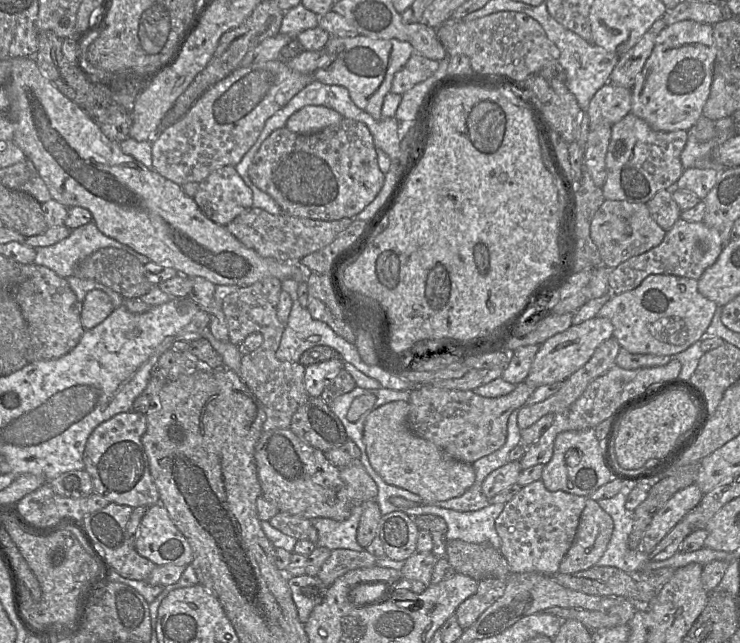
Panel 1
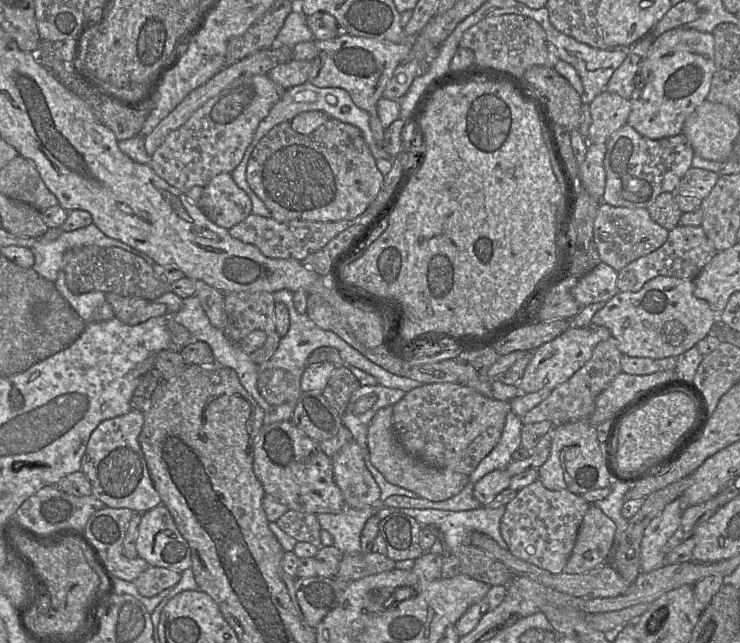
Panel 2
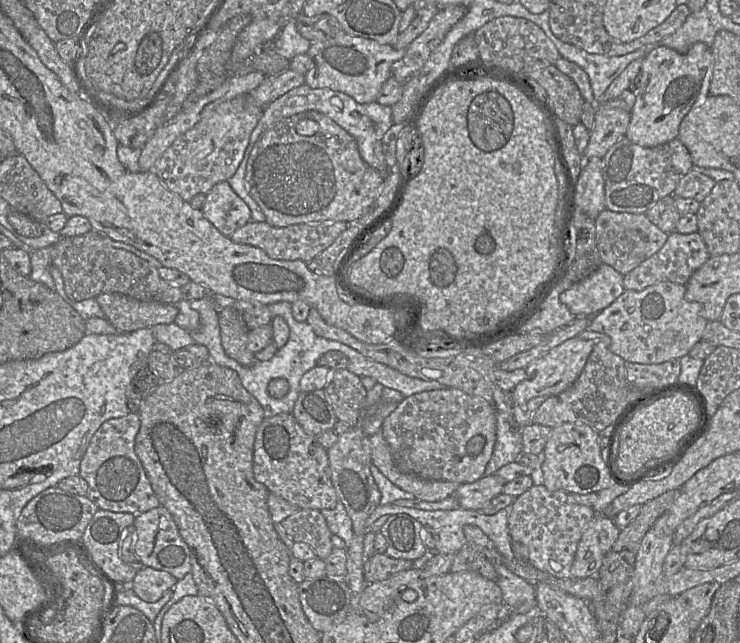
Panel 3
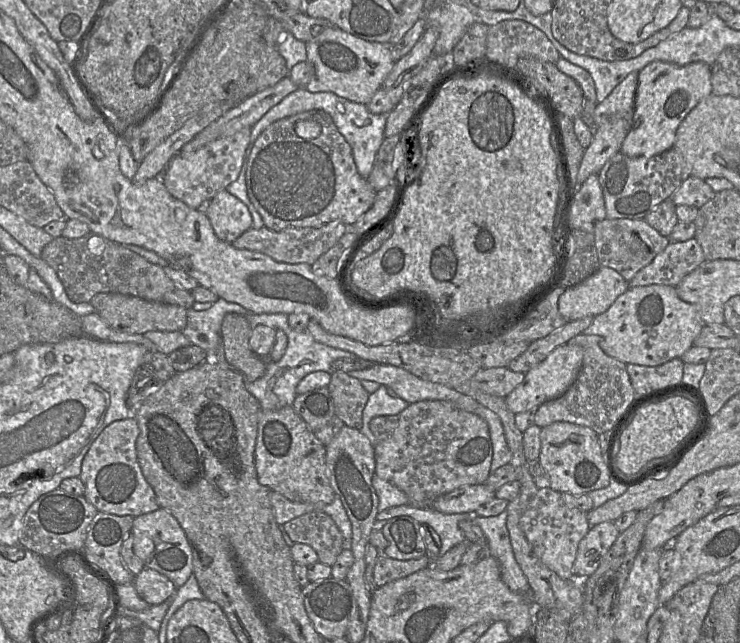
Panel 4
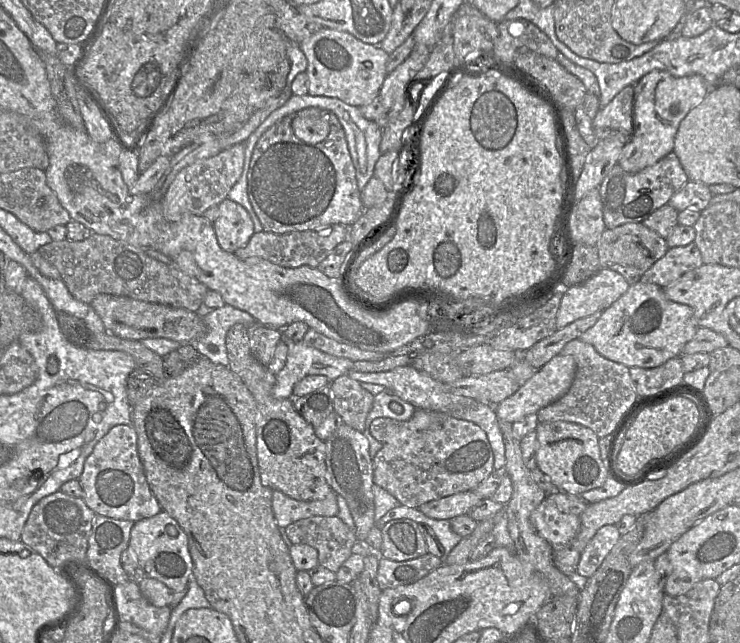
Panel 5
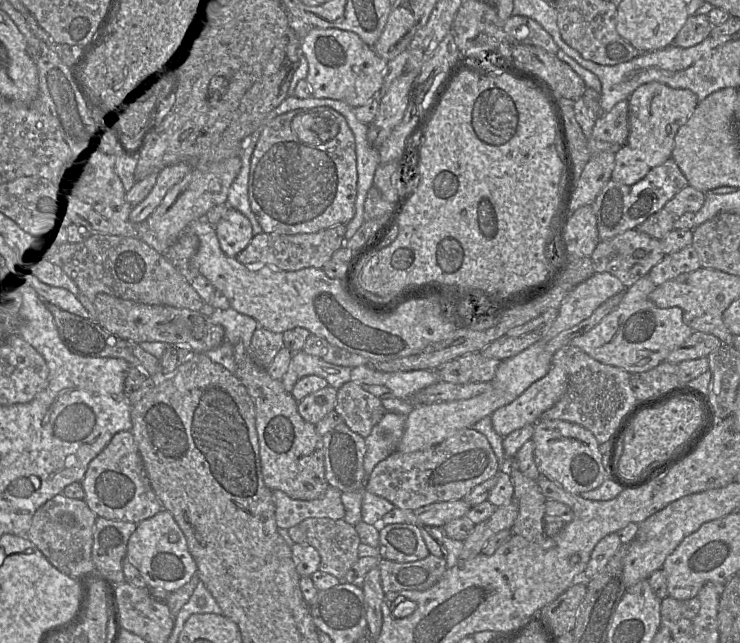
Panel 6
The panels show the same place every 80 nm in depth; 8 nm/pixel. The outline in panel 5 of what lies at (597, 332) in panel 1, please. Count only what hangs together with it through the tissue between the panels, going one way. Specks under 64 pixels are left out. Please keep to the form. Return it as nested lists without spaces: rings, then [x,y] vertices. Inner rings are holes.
[[[561,354],[554,356],[521,385],[515,393],[494,406],[497,418],[499,421],[514,423],[529,414],[537,413],[541,408],[559,400],[568,392],[575,373],[576,362],[572,356]]]

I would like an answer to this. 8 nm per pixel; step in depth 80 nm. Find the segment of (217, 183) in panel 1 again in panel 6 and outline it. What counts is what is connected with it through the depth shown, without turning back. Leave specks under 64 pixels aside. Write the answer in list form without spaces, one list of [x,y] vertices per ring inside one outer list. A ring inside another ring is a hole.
[[[232,208],[218,222],[215,230],[222,251],[229,257],[236,257],[254,236],[249,219]]]

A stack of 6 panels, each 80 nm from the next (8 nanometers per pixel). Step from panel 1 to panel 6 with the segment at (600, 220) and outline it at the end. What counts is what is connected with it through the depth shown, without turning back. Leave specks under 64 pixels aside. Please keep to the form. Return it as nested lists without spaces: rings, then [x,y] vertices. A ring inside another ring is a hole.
[[[637,229],[628,230],[611,239],[598,243],[591,255],[595,273],[607,272],[617,277],[622,284],[631,287],[641,277],[648,275],[649,271],[659,263],[664,253],[660,240],[657,240]]]

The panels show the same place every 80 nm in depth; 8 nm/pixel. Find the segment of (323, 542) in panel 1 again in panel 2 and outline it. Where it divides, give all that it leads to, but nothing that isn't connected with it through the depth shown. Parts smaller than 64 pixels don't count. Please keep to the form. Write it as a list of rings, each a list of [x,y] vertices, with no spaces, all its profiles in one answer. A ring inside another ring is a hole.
[[[379,501],[360,509],[345,505],[338,514],[321,513],[317,518],[321,528],[332,536],[334,547],[343,554],[360,554],[362,529],[366,521],[383,506]]]

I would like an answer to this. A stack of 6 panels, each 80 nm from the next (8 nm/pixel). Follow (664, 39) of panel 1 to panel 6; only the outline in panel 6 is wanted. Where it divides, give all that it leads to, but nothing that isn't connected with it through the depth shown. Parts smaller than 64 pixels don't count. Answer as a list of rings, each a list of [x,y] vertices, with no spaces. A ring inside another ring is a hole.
[[[660,82],[639,86],[628,99],[629,137],[625,146],[615,154],[615,168],[611,179],[632,186],[642,180],[651,169],[672,158],[675,136],[679,128],[688,121],[698,103],[697,96],[687,89],[674,89]]]

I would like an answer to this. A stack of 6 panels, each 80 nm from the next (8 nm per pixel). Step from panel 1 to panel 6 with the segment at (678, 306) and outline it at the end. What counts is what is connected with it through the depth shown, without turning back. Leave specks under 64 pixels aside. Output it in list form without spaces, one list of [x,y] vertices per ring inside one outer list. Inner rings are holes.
[[[648,275],[641,277],[625,289],[619,305],[599,324],[569,344],[603,364],[621,368],[630,374],[646,372],[664,362],[669,353],[684,343],[694,331],[684,323],[681,308],[659,308],[649,299],[649,294],[655,288]]]

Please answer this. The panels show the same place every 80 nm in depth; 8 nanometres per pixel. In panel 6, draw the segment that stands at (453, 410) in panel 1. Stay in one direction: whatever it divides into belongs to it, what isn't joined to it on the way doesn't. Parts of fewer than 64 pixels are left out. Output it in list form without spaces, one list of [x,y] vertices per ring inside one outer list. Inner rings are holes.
[[[463,428],[428,449],[409,453],[393,452],[374,467],[366,481],[366,490],[387,499],[396,508],[414,511],[435,502],[463,499],[474,487],[496,476],[498,472],[499,462],[485,435],[474,428]]]

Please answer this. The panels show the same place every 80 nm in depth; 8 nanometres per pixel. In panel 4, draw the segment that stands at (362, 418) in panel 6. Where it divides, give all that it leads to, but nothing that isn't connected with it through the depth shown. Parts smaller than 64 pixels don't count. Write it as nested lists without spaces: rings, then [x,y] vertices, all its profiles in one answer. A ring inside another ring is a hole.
[[[336,370],[332,372],[327,388],[333,399],[335,415],[348,427],[360,430],[362,412],[370,395],[361,381],[347,372]]]

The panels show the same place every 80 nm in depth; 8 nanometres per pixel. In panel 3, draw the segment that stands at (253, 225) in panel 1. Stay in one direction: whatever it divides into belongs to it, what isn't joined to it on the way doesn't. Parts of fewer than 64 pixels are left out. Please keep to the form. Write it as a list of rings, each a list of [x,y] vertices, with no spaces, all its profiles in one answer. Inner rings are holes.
[[[249,221],[237,229],[230,239],[238,244],[251,245],[262,249],[270,258],[276,260],[302,260],[311,262],[318,254],[328,248],[344,232],[350,223],[321,222],[295,224],[287,227],[273,227],[269,223]]]

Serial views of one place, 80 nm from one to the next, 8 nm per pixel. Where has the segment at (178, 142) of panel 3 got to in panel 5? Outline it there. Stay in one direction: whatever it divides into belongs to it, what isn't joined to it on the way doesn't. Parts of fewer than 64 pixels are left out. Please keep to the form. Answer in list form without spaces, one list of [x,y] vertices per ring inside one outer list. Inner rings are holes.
[[[238,143],[182,169],[161,199],[165,218],[176,221],[185,215],[203,216],[209,208],[218,206],[241,177],[244,158],[245,143]]]

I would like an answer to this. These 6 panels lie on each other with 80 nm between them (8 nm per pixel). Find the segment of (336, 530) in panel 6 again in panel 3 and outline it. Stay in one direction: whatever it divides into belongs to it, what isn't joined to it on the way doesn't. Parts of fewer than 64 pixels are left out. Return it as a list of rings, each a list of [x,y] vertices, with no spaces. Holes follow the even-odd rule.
[[[301,509],[280,523],[294,542],[308,544],[317,557],[325,560],[334,546],[326,519],[319,510]]]

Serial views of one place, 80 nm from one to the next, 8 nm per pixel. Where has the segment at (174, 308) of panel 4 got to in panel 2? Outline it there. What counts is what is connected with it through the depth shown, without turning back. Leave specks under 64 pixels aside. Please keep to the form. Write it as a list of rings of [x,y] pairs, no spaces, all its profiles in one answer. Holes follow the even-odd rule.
[[[113,292],[105,293],[105,297],[115,317],[127,325],[137,325],[150,318],[169,315],[165,304],[139,297],[124,297]]]

